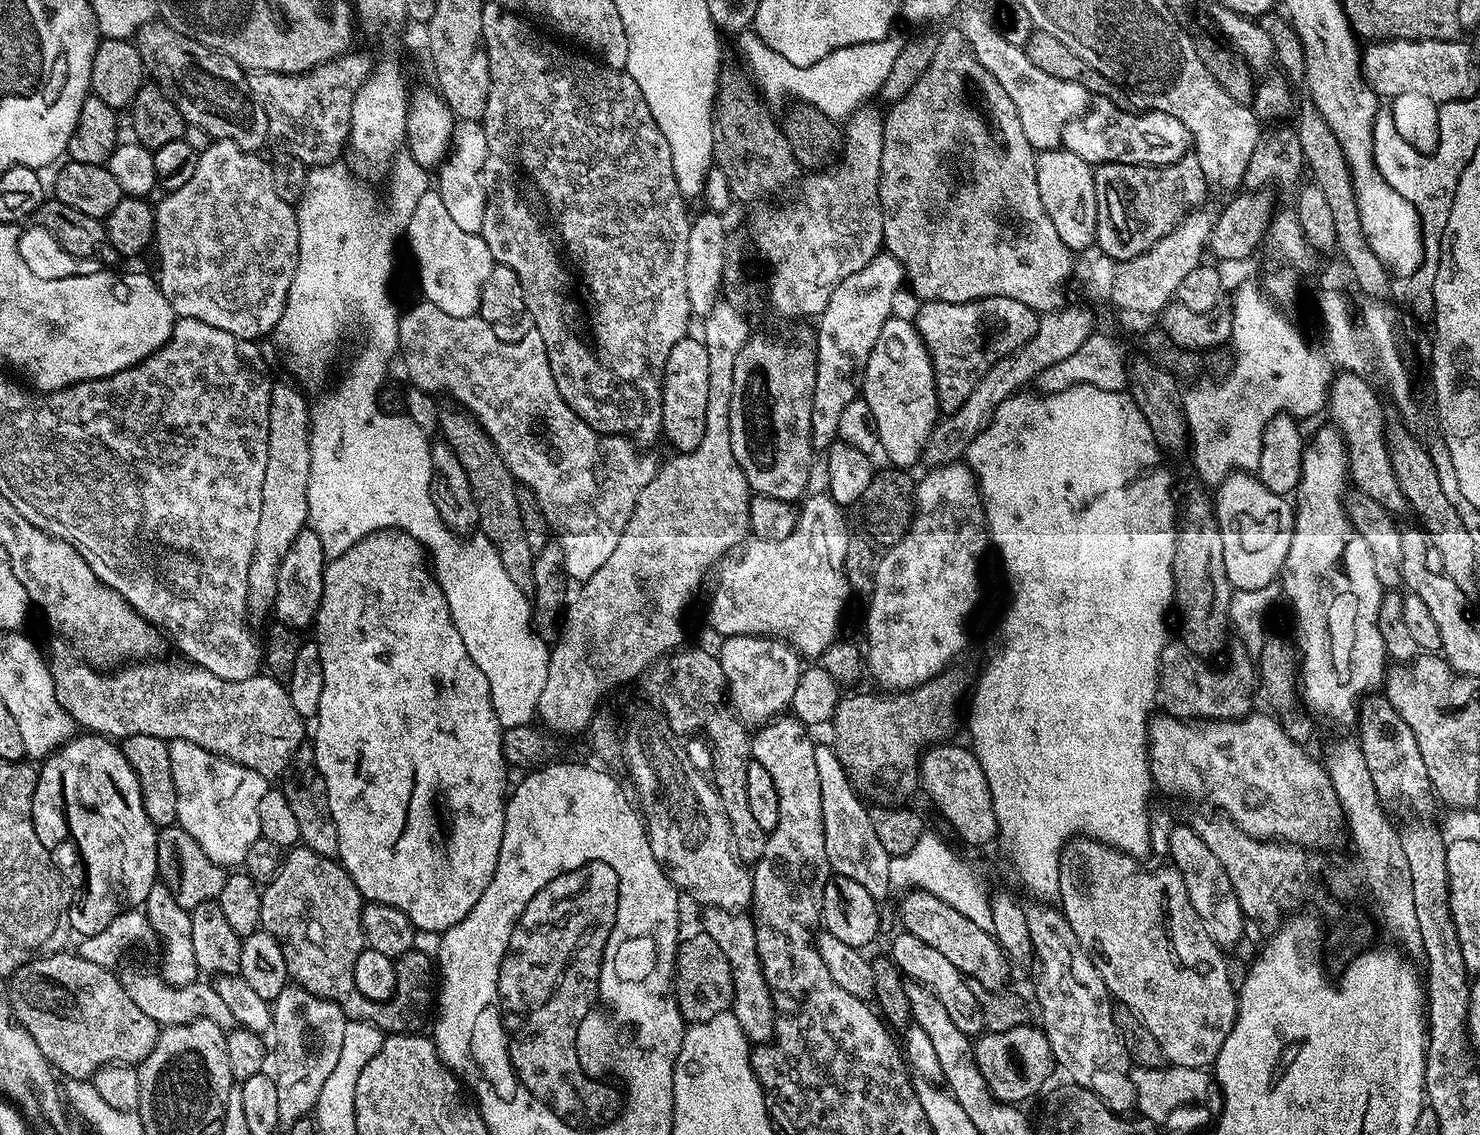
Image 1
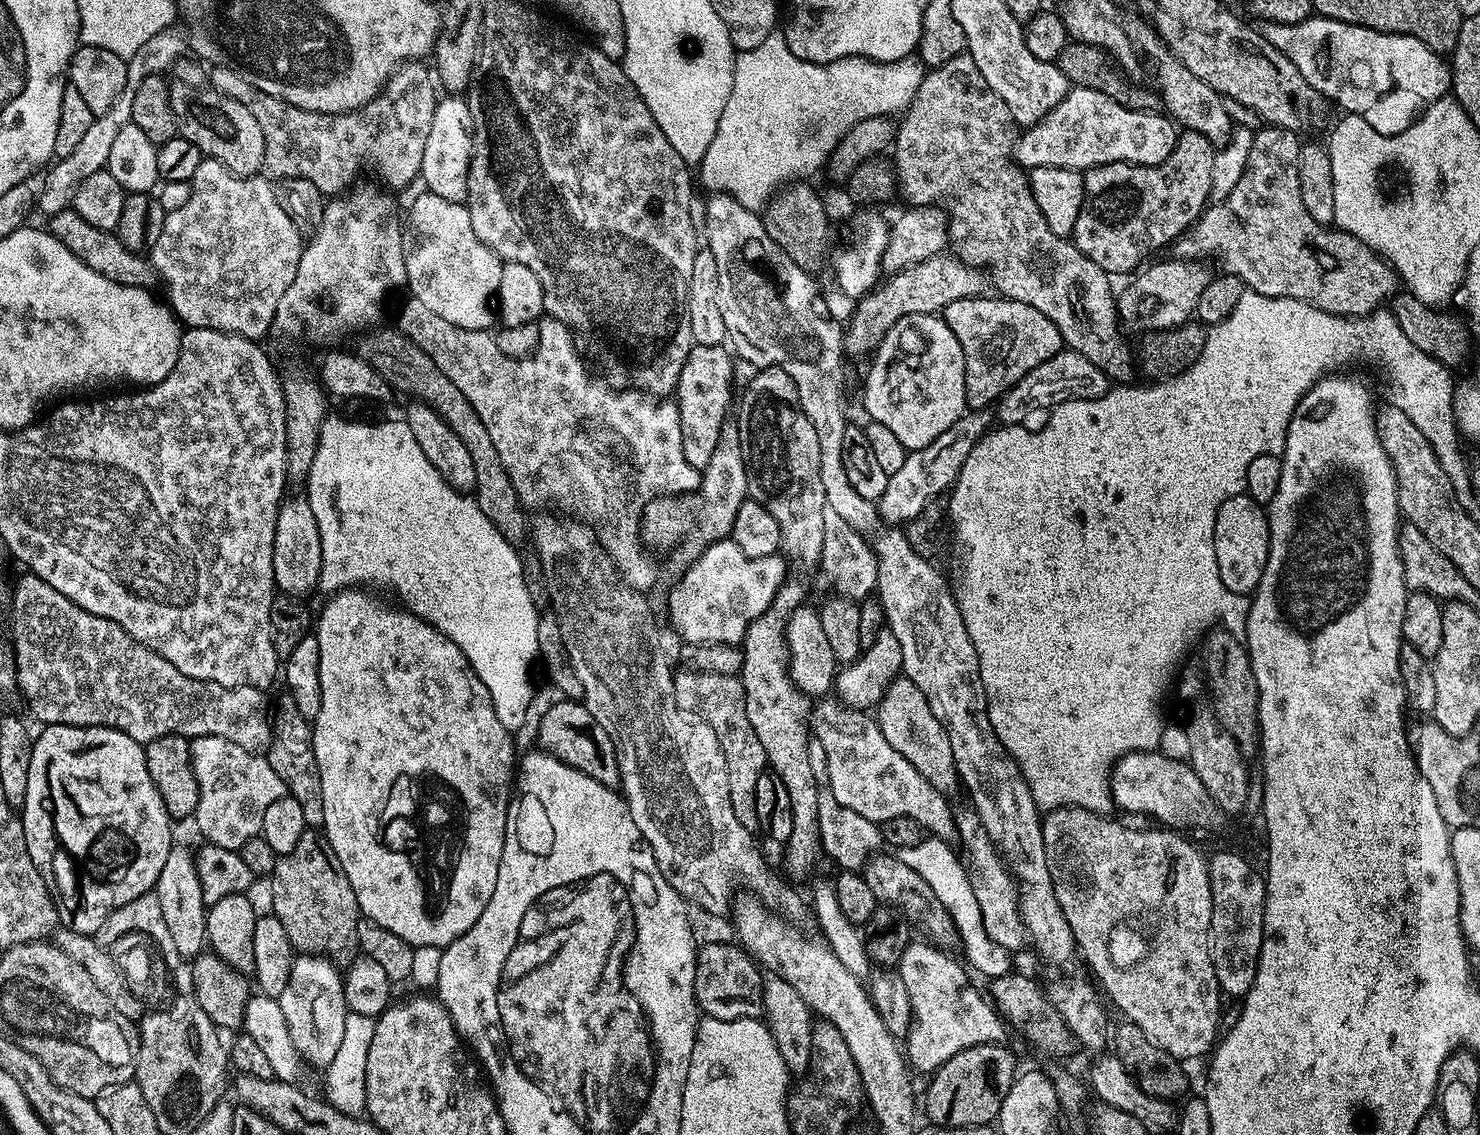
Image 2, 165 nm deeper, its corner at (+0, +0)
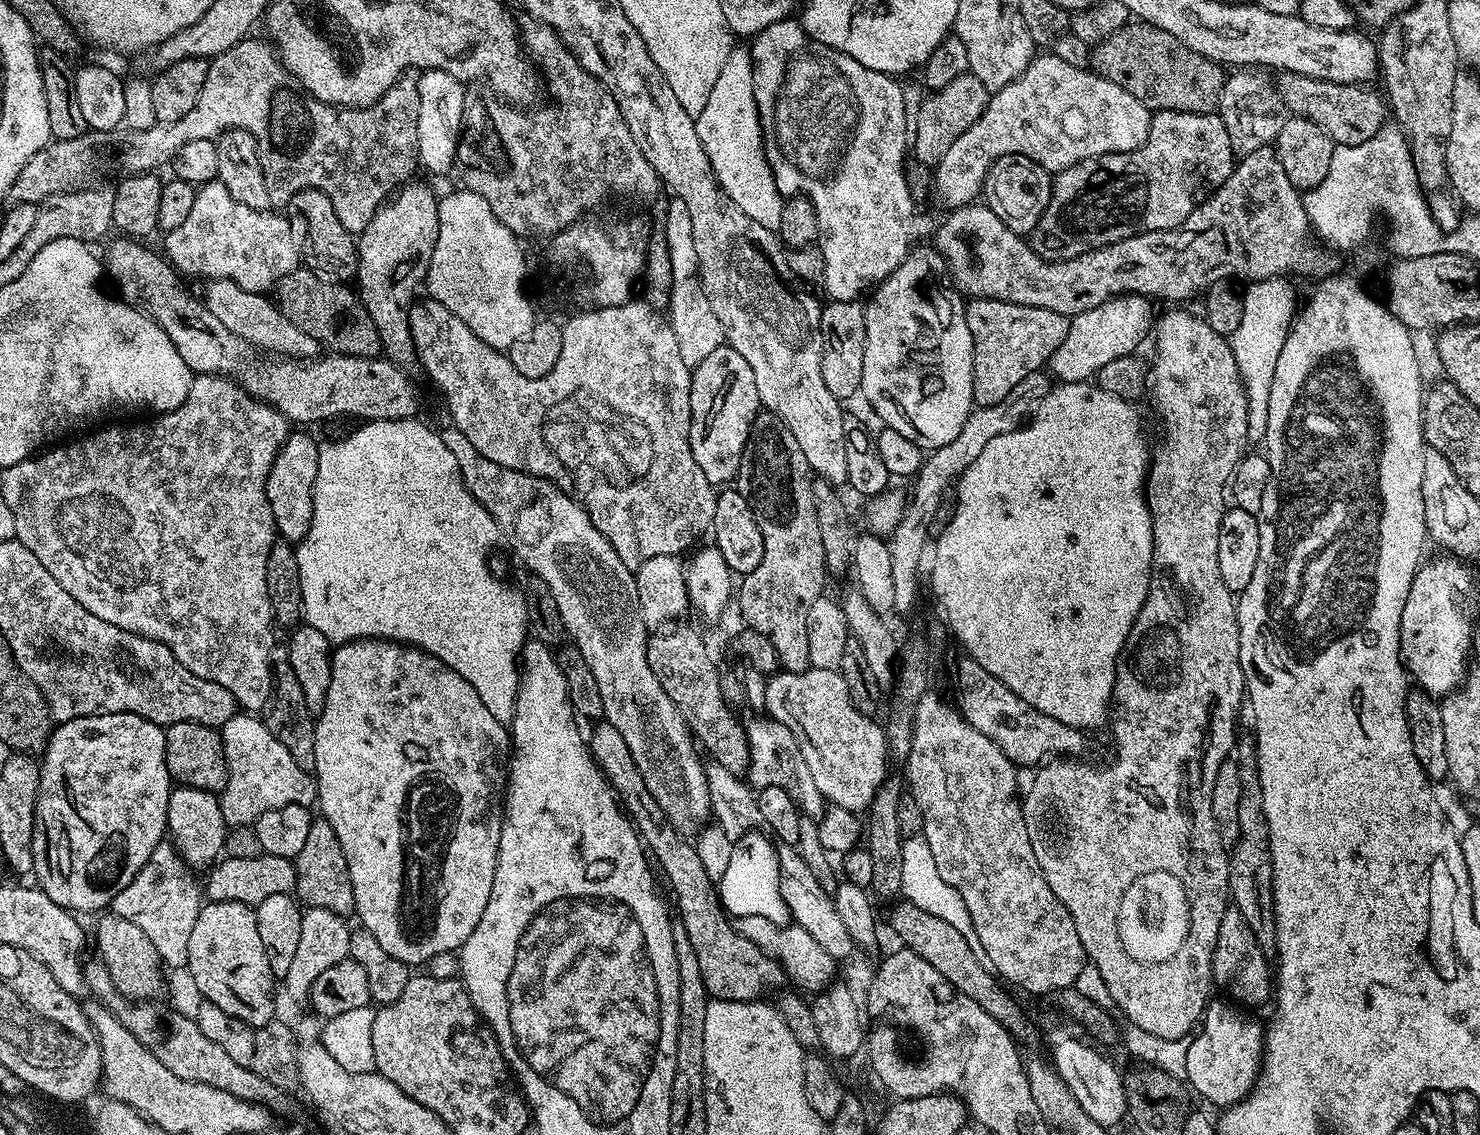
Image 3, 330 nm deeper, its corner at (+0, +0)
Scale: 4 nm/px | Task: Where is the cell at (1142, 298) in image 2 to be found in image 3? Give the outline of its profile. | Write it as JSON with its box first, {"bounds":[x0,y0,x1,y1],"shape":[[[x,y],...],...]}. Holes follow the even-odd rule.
{"bounds":[1047,294,1153,384],"shape":[[[1131,294],[1112,296],[1106,302],[1102,302],[1102,306],[1094,306],[1094,310],[1086,310],[1082,314],[1071,317],[1068,321],[1066,338],[1062,338],[1062,346],[1058,346],[1058,350],[1054,350],[1054,354],[1048,360],[1047,371],[1053,377],[1056,375],[1057,381],[1066,384],[1083,384],[1091,381],[1096,373],[1102,370],[1102,366],[1106,366],[1106,362],[1114,362],[1114,358],[1133,355],[1137,351],[1135,348],[1147,336],[1149,339],[1150,333],[1153,331],[1152,304],[1153,301],[1147,296],[1133,296]]]}

